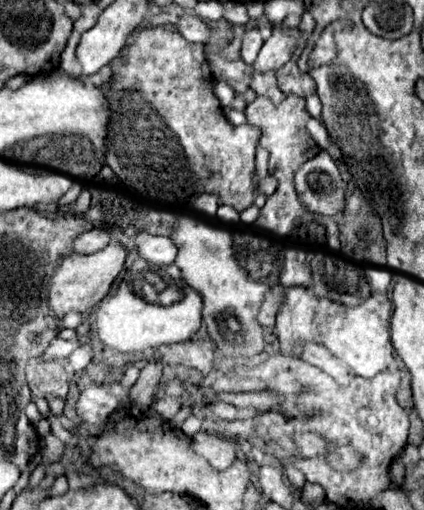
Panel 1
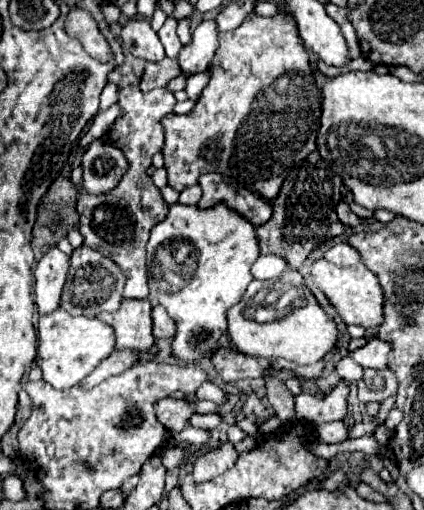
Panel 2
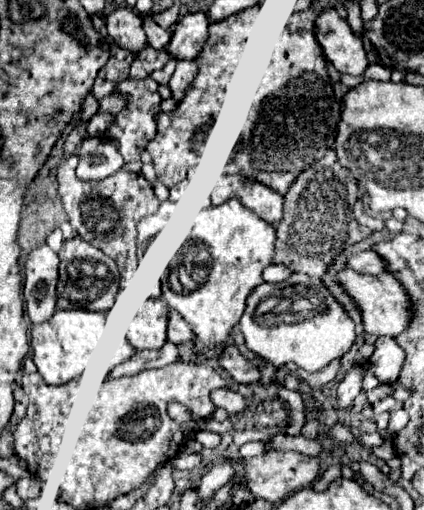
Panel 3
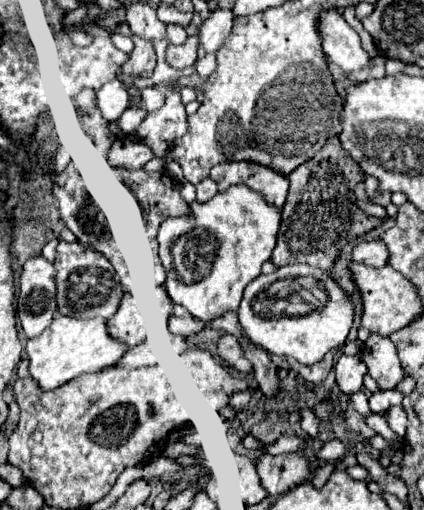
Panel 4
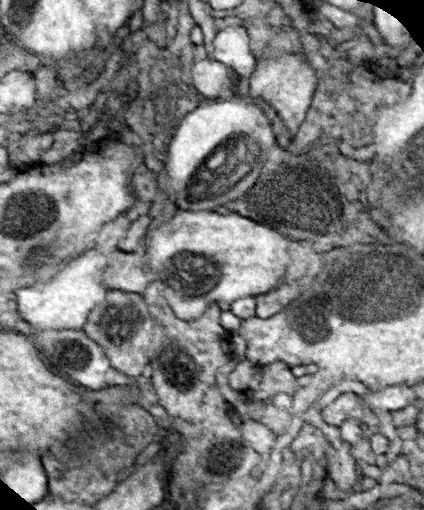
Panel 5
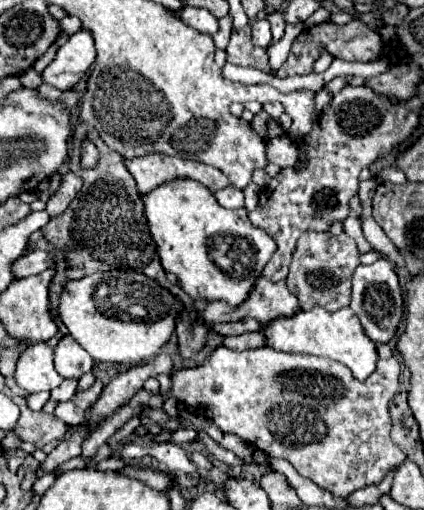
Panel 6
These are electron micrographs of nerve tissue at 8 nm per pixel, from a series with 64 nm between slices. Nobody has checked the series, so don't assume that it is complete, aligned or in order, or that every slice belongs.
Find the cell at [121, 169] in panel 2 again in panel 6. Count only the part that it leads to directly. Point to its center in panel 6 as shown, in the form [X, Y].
[282, 151]

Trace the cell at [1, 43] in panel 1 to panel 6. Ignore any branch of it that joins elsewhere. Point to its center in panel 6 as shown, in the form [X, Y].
[23, 34]

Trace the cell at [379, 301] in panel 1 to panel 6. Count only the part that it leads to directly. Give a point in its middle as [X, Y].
[335, 335]

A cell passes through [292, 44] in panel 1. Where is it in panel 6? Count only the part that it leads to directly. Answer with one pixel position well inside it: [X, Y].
[301, 6]

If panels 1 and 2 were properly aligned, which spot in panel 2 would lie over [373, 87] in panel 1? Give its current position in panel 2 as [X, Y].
[48, 78]

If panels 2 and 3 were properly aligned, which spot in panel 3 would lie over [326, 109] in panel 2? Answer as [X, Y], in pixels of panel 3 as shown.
[339, 114]

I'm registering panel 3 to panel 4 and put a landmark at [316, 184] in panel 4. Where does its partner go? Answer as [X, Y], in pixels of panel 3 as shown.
[316, 194]

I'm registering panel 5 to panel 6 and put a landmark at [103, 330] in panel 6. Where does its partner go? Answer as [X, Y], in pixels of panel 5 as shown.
[222, 124]

